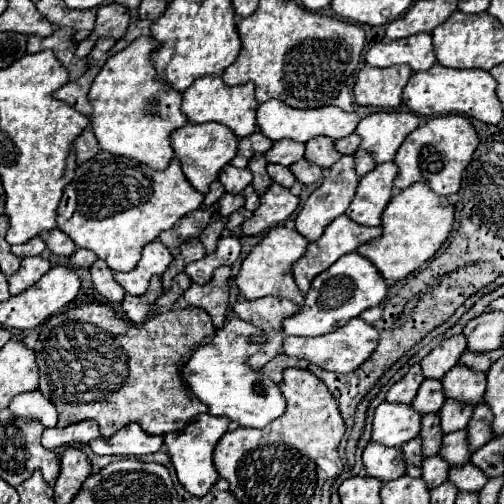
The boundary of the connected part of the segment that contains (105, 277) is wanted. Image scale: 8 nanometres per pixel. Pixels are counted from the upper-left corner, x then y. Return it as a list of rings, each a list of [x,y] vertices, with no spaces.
[[[96,260],[90,268],[92,274],[92,282],[96,286],[96,290],[106,296],[110,302],[122,302],[124,300],[124,288],[114,280],[114,272],[108,268],[108,264],[104,260]]]

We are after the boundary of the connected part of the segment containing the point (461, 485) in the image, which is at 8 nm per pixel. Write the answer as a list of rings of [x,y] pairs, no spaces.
[[[468,462],[462,466],[452,466],[450,480],[458,486],[460,492],[480,492],[480,488],[484,488],[484,484],[488,482],[488,476],[484,476],[484,472]]]

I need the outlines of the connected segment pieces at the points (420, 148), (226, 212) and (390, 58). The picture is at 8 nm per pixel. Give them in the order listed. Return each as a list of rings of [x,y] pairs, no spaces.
[[[448,114],[428,120],[424,126],[416,128],[408,140],[400,146],[396,154],[396,166],[400,168],[394,186],[404,190],[416,182],[426,182],[436,194],[450,196],[460,190],[462,174],[472,160],[474,150],[478,148],[478,134],[468,118],[460,114]]]
[[[224,194],[218,202],[222,216],[230,216],[232,212],[236,212],[238,208],[244,206],[244,196],[242,194]]]
[[[414,34],[402,40],[384,40],[374,44],[366,52],[366,62],[380,68],[408,64],[414,72],[420,72],[436,64],[436,54],[430,34]]]

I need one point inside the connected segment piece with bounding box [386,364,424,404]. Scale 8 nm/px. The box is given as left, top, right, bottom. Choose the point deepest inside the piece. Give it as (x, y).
(404, 391)

